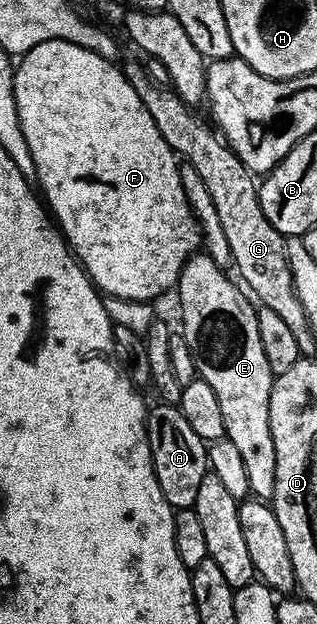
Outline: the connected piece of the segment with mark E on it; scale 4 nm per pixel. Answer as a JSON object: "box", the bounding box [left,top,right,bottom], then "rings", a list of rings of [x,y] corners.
{"box":[175,252,275,500],"rings":[[[204,252],[195,253],[185,261],[175,287],[177,302],[181,305],[179,330],[185,335],[198,375],[207,380],[207,384],[211,384],[215,397],[219,400],[225,424],[225,438],[235,444],[239,456],[243,456],[250,495],[257,500],[269,500],[275,492],[275,440],[271,440],[269,423],[269,401],[275,375],[267,362],[267,355],[263,352],[263,343],[259,338],[258,307],[251,301],[250,295],[232,277],[229,279],[225,274],[228,273],[222,266],[215,264],[215,260],[211,260],[211,256]]]}

